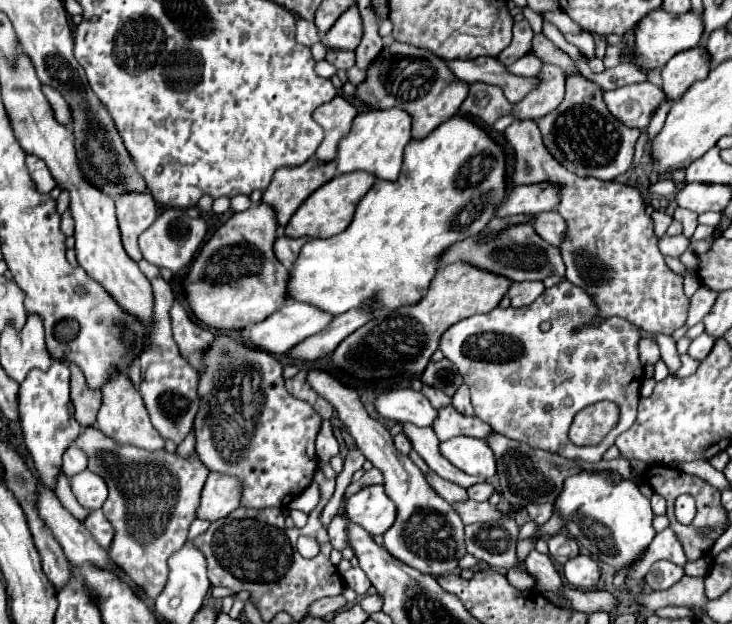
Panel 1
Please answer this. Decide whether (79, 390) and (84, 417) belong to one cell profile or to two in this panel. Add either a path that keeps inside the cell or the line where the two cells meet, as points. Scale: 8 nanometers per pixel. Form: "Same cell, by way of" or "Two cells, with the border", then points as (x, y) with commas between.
Same cell, by way of (80, 406)

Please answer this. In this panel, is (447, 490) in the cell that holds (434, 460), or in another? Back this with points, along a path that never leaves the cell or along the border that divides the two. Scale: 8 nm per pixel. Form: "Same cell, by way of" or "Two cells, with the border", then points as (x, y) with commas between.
Two cells, with the border (412, 450), (417, 451), (418, 455), (426, 462), (426, 465), (440, 477), (453, 481), (456, 485), (466, 489)

